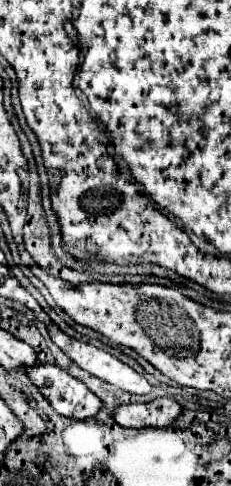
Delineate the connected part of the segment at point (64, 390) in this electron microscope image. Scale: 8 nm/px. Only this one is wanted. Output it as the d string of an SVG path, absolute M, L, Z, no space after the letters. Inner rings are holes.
M34 365L26 369L34 385L40 387L40 393L50 401L54 411L72 419L96 417L104 409L104 403L76 377L68 375L56 365Z

